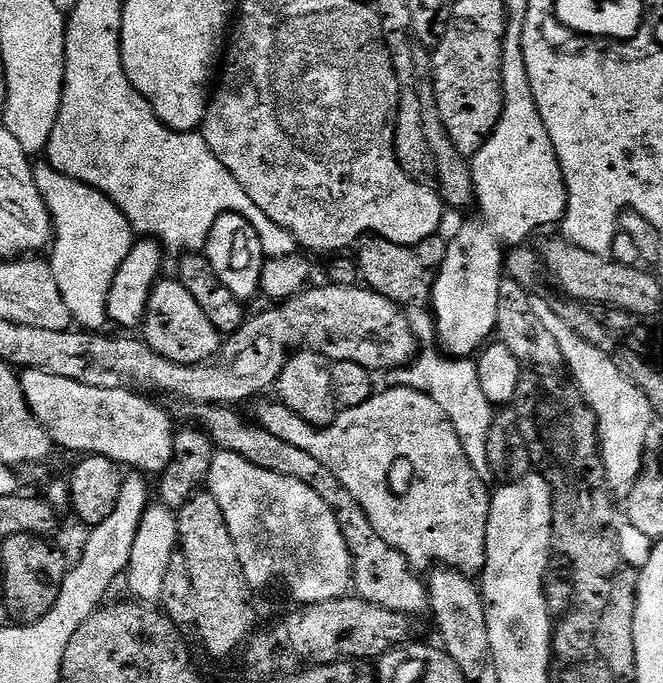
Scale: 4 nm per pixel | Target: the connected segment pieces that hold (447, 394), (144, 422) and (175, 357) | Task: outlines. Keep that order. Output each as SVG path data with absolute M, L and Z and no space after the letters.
M424 308L411 309L408 312L408 321L412 323L417 341L422 347L411 364L395 373L395 383L401 388L413 388L434 398L434 402L438 402L438 406L442 406L442 410L450 418L450 422L462 442L462 450L466 450L466 458L470 458L470 462L475 468L491 469L493 462L488 439L492 429L494 406L486 398L486 394L482 394L482 382L478 382L476 360L453 358L438 350L436 321L431 311Z
M33 368L23 369L19 377L32 416L45 428L57 449L65 448L68 452L80 452L76 454L105 456L115 464L121 466L129 464L132 467L129 469L143 470L145 473L160 474L171 463L175 453L177 429L172 428L172 420L168 417L167 410L159 408L154 401L139 396L144 395L139 391L126 388L102 390L102 386L86 386L82 382L74 382L70 378L58 378L58 374L46 374L46 370Z
M161 278L156 281L150 294L142 325L142 339L155 352L162 354L162 358L170 358L170 362L200 364L220 349L222 334L216 329L214 322L206 318L202 306L194 302L190 290L186 290L186 286L182 286L179 279Z

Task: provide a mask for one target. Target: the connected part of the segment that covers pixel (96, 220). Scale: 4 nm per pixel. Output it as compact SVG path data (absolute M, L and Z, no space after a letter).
M51 166L34 167L34 182L38 182L38 190L46 202L52 215L54 239L50 245L50 263L54 270L54 278L58 278L58 290L62 290L62 298L66 298L66 306L70 306L73 321L84 330L100 330L103 324L109 323L108 295L114 282L114 274L118 274L118 266L126 262L126 254L130 254L134 243L134 233L126 214L106 198L98 190L67 176Z

